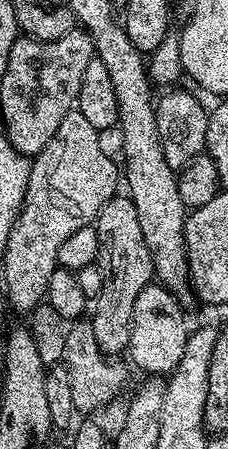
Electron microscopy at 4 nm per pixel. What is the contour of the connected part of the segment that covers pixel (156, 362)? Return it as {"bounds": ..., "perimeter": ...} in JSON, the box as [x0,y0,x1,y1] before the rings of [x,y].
{"bounds":[127,282,191,378],"perimeter":[[[151,282],[135,298],[135,314],[131,322],[131,342],[127,349],[130,356],[150,377],[165,378],[179,366],[179,358],[183,358],[183,346],[191,331],[185,325],[182,305],[176,296],[172,296],[160,283]]]}

